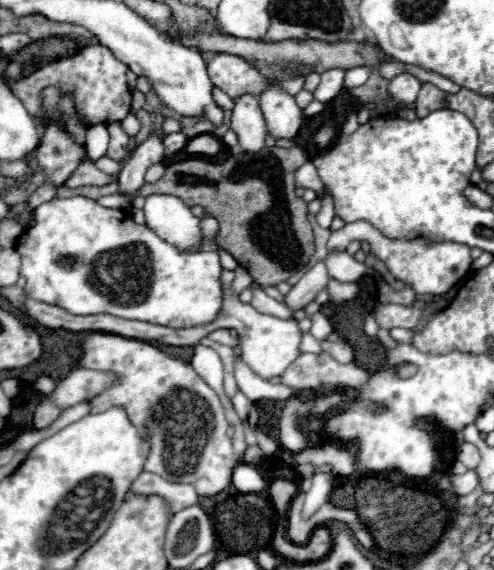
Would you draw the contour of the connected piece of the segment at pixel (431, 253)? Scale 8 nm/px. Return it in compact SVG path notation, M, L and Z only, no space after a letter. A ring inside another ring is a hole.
M354 221L346 223L342 229L332 231L328 239L328 249L340 249L344 251L350 241L368 241L370 249L378 259L382 259L390 273L400 279L402 283L408 283L416 289L418 295L436 295L436 293L446 293L456 285L468 271L472 257L470 257L470 247L454 241L426 241L424 237L414 237L414 239L388 239L380 229L370 225L368 221Z

